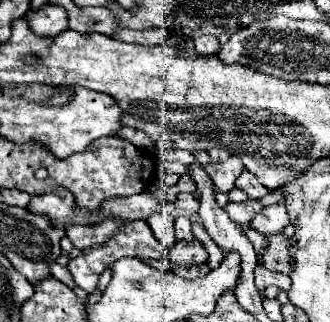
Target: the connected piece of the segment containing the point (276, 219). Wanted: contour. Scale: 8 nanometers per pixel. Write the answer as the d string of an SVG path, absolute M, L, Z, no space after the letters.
M283 204L263 208L251 220L251 226L261 234L279 234L287 224L289 224L289 214Z

